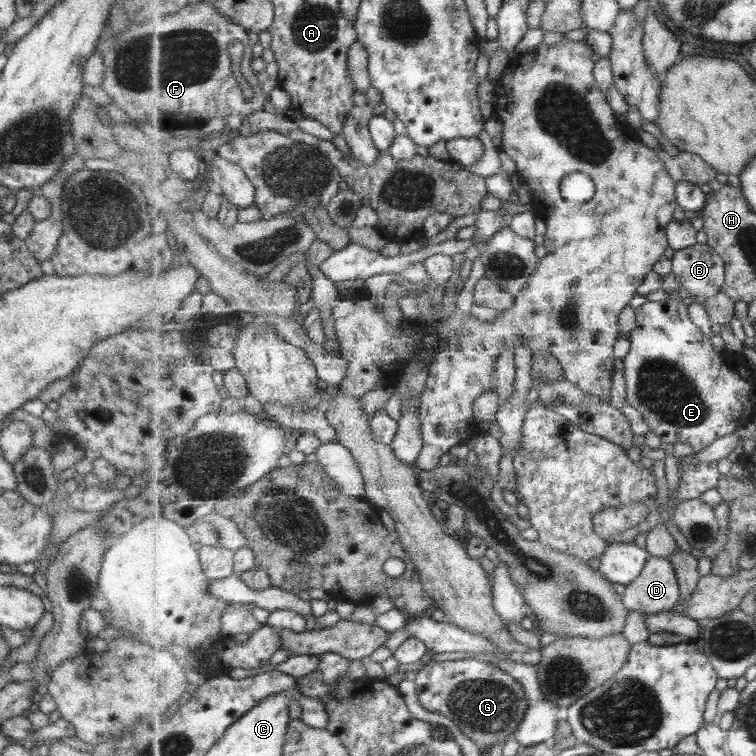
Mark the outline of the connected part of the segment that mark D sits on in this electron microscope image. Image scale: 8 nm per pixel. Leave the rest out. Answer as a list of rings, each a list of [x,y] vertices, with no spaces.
[[[650,556],[642,574],[625,587],[622,596],[629,610],[647,616],[674,610],[681,601],[682,593],[672,560]]]

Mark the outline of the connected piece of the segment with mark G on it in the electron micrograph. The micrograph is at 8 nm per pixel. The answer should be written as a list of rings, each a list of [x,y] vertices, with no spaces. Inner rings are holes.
[[[479,658],[429,662],[413,676],[426,710],[451,718],[482,749],[505,743],[518,731],[530,708],[523,686],[495,663]]]

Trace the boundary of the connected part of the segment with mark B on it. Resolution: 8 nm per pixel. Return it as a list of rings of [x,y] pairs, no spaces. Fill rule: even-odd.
[[[707,243],[676,250],[672,262],[684,293],[708,299],[722,292],[726,265],[720,254]]]

